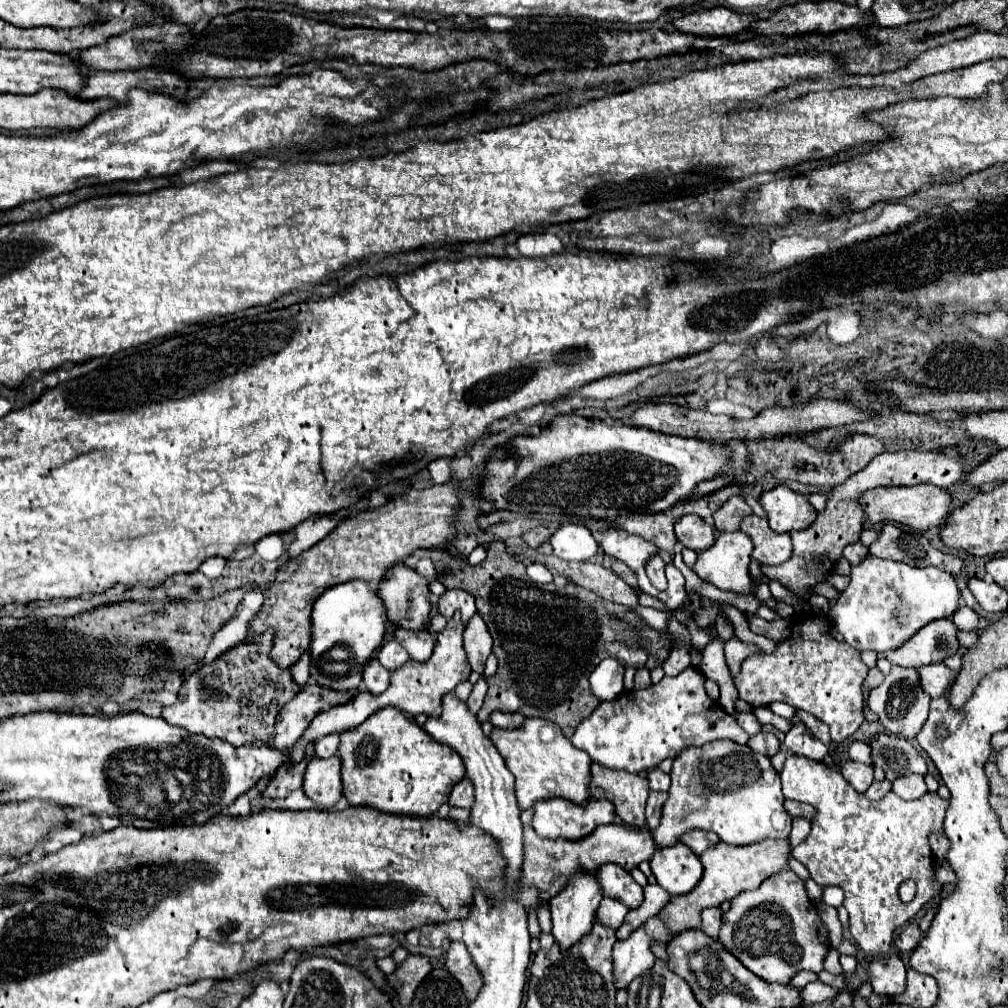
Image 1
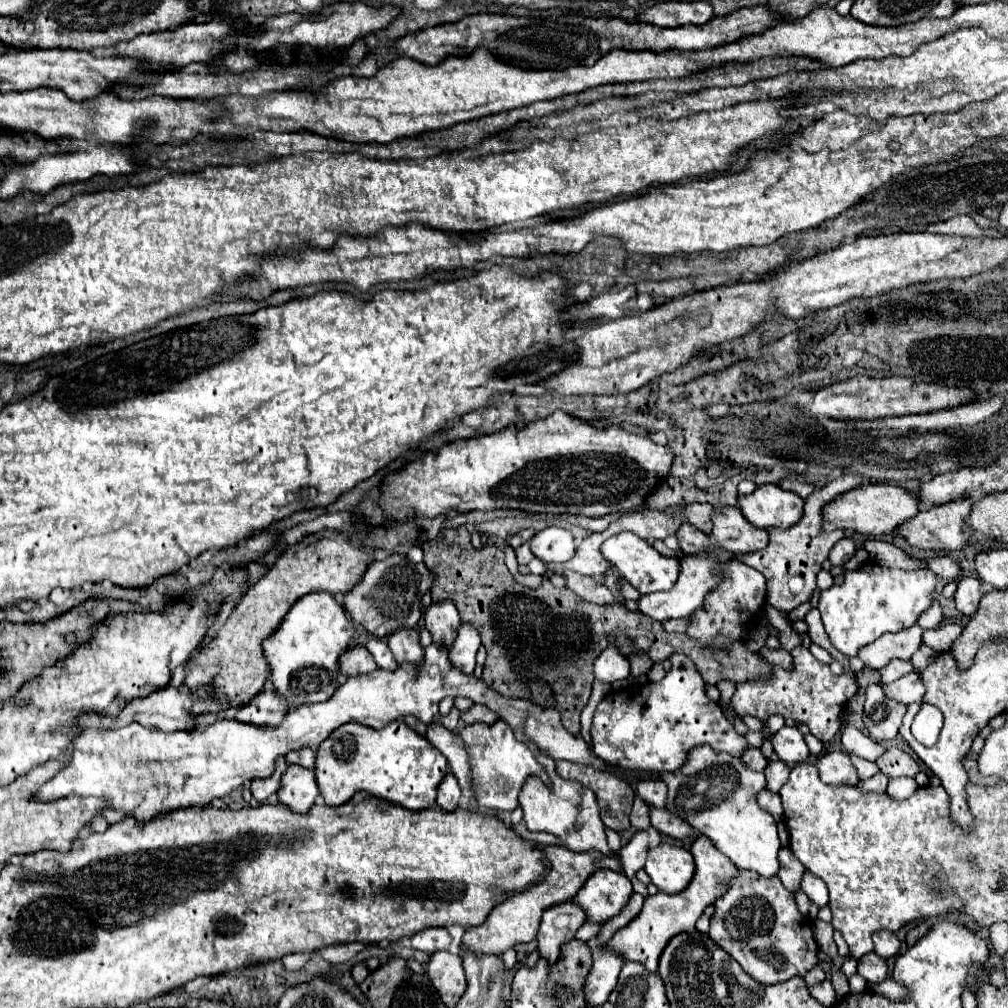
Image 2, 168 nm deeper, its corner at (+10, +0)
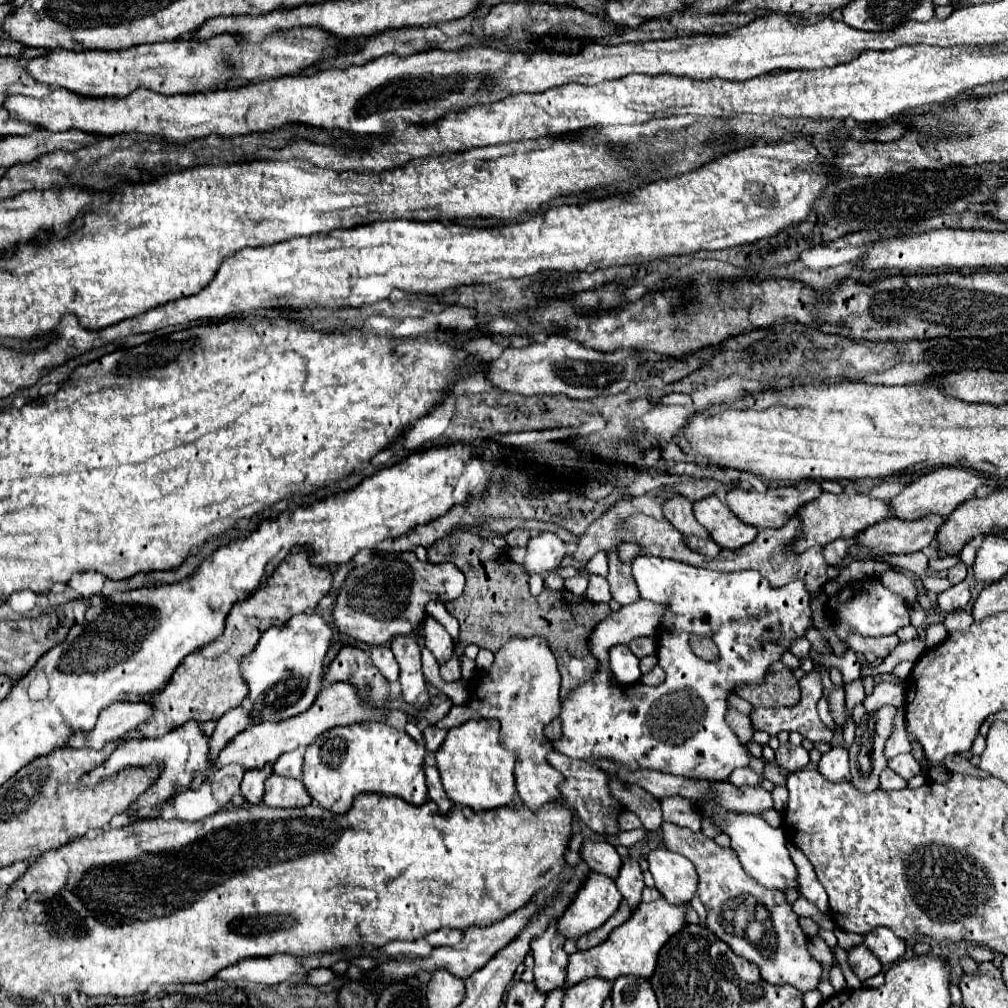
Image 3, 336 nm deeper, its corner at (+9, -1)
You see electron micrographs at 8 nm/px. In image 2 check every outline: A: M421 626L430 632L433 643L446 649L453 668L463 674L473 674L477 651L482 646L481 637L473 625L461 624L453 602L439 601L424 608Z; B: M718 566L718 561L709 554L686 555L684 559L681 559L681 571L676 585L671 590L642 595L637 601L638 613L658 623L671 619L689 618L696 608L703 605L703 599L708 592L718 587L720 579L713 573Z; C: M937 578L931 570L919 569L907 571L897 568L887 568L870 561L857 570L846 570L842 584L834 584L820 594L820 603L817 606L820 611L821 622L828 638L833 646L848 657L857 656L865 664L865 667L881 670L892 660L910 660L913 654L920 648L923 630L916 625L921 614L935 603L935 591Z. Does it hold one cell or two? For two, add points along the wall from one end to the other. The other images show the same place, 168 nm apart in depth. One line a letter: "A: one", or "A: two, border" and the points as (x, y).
A: two, border (461, 624), (454, 637), (448, 650)
B: one
C: two, border (915, 623), (899, 631), (880, 635), (864, 644), (857, 651), (857, 655)

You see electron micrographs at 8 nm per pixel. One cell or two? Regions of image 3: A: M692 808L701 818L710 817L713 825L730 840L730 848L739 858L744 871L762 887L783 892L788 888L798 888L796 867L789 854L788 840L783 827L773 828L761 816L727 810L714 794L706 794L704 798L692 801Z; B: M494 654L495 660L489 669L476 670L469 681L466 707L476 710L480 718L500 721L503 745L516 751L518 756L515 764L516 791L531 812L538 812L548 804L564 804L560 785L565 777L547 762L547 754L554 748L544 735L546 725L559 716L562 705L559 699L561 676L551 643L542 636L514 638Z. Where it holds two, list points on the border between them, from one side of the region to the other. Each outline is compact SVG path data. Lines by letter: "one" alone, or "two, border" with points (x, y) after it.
A: one
B: one

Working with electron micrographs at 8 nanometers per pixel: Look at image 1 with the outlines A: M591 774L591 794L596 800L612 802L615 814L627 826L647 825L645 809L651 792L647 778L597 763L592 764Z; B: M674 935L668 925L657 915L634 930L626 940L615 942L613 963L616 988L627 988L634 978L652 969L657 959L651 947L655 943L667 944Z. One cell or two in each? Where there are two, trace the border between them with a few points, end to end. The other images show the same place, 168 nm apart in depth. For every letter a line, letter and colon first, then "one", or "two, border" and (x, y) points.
A: one
B: one

